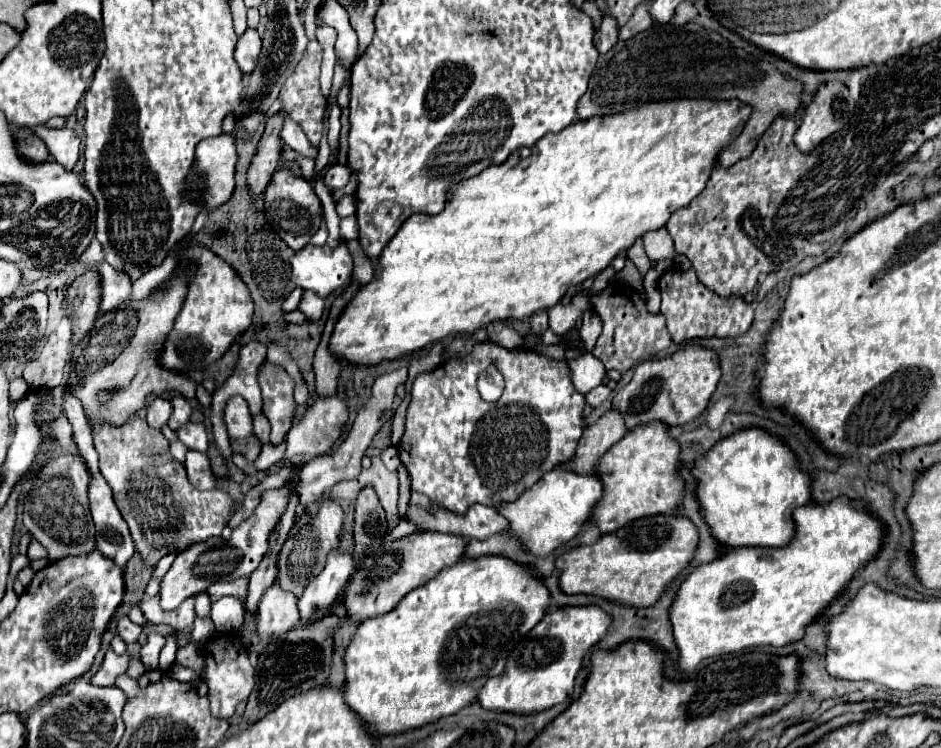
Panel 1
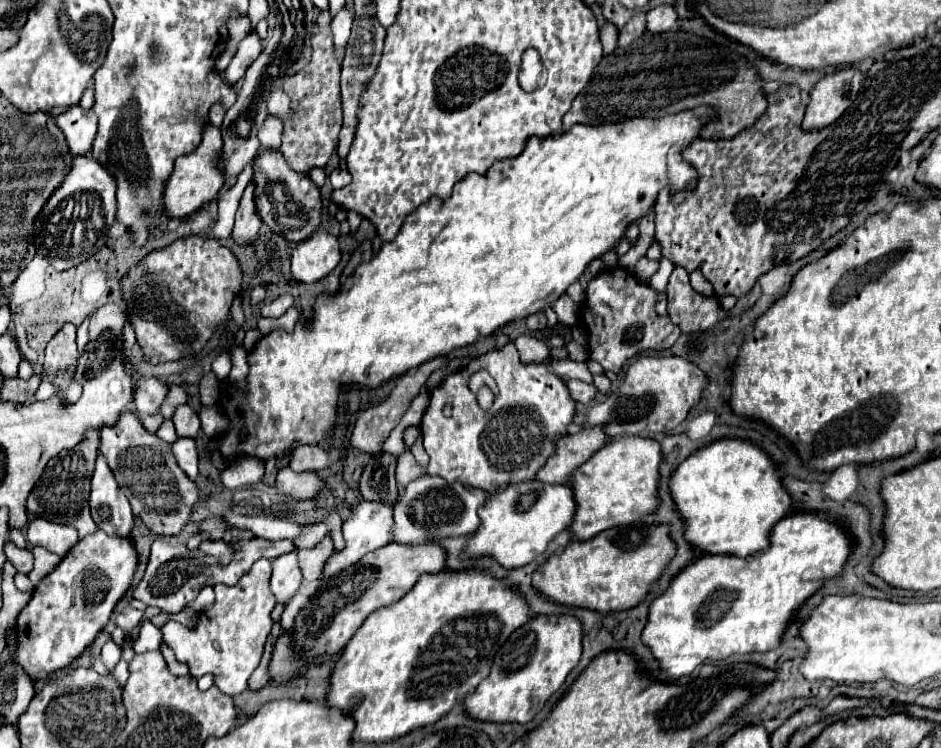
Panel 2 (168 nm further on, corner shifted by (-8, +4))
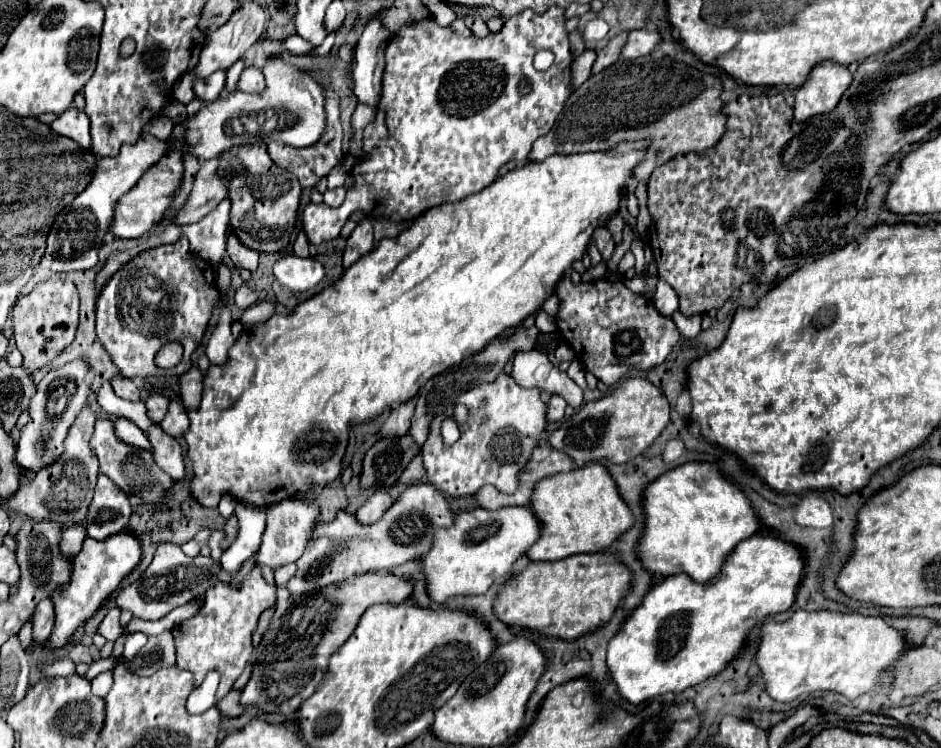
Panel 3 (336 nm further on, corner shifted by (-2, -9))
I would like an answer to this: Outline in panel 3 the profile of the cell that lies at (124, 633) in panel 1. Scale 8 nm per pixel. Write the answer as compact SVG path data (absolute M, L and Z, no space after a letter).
M113 607L107 617L103 619L103 623L99 625L99 633L107 639L107 641L115 641L121 633L123 633L123 625L119 623L119 609Z

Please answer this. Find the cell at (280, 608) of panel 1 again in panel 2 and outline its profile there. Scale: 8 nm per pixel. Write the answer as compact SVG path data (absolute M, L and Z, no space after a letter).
M297 552L281 554L272 561L271 590L281 604L285 604L301 586L301 570L297 564Z

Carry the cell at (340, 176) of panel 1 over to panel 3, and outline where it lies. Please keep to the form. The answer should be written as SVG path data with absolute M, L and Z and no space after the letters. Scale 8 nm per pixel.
M337 187L337 189L327 189L323 193L323 201L329 205L329 207L339 207L345 199L345 187Z

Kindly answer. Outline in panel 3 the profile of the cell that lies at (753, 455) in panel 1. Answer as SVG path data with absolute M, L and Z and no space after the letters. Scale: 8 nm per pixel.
M691 461L657 477L645 489L645 533L637 553L655 575L687 573L697 583L707 583L723 569L723 559L735 551L739 541L761 529L749 497L729 481L717 463Z

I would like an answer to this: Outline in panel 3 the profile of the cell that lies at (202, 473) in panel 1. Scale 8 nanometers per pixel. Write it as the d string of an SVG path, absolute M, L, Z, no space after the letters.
M159 425L151 427L147 431L147 437L149 437L151 445L153 445L155 461L159 463L159 467L175 481L183 479L185 459L183 459L183 449L181 449L179 441L171 439L167 433L163 433L163 429Z

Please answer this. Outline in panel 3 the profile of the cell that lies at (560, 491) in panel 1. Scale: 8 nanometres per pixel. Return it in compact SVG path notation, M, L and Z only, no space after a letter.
M473 507L457 513L455 525L435 531L435 543L429 553L421 557L427 575L427 591L443 603L451 595L479 595L495 581L515 573L517 559L539 541L541 523L529 507L501 507L495 511Z

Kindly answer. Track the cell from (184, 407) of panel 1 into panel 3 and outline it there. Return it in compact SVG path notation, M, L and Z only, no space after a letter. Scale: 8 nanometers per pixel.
M149 395L145 399L145 405L147 405L147 415L155 421L155 423L161 423L167 415L167 407L169 407L169 399L163 397L163 395Z

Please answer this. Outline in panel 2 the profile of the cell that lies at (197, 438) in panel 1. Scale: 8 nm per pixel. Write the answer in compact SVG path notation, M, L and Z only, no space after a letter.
M189 404L177 406L177 410L173 414L173 424L175 424L175 430L179 436L189 436L189 438L195 438L201 428L199 416Z

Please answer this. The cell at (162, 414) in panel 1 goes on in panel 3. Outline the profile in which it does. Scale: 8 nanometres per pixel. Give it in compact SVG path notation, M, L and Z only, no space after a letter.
M113 377L113 389L121 399L141 401L141 387L135 381L123 381L119 377Z

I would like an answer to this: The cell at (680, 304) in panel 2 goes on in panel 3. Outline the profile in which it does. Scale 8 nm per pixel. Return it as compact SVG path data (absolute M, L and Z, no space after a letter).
M659 281L657 291L653 295L653 303L661 315L671 317L675 311L679 311L679 297L675 295L675 289L669 283Z

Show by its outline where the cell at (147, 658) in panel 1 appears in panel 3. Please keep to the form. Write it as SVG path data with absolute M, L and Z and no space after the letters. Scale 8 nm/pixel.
M255 567L243 581L241 589L229 589L223 583L217 583L207 589L201 611L173 629L175 647L177 647L177 667L187 669L195 675L195 683L199 685L207 671L217 671L221 675L217 699L223 699L243 673L251 653L253 643L251 635L257 629L259 615L275 605L275 589L263 579L261 569Z

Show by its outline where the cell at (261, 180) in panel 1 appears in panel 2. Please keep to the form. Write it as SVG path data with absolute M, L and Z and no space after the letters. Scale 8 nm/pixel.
M249 184L239 202L231 238L239 246L251 246L257 240L259 230L261 230L261 218L257 218L257 212L253 212L253 184Z

